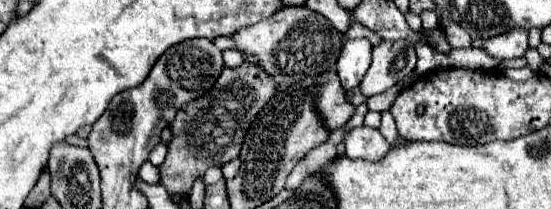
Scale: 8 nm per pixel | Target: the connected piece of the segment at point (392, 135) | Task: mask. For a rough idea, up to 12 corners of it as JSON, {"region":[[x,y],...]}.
{"region":[[382,112],[380,134],[388,144],[398,140],[398,130],[392,114]]}

